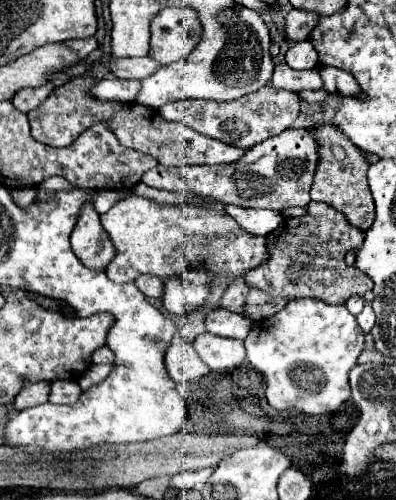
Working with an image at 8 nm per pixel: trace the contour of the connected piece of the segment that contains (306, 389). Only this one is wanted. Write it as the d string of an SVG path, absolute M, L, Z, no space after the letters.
M296 298L272 318L256 322L244 340L244 348L250 366L266 380L266 400L272 408L294 408L310 416L322 416L336 412L350 398L348 372L356 366L356 360L364 350L364 332L346 306L332 306L316 298Z

